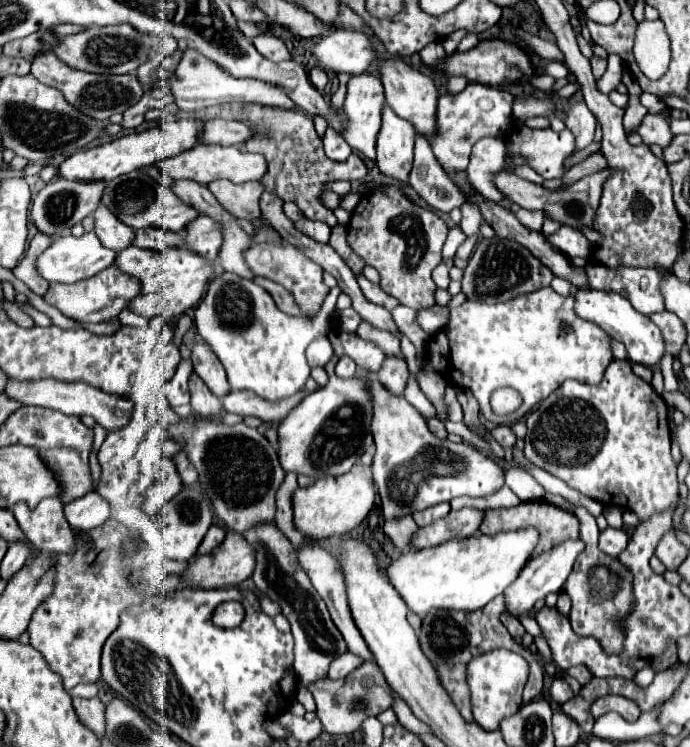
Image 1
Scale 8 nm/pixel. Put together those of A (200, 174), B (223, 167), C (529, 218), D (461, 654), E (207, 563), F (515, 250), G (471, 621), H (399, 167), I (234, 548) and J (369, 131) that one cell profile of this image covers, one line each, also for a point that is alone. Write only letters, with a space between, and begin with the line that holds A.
A B
C
D G
E I
F
H
J

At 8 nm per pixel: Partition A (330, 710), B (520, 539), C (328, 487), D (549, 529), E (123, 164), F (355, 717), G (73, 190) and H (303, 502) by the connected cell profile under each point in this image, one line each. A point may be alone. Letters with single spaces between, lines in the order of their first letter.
A F
B
C H
D
E
G

